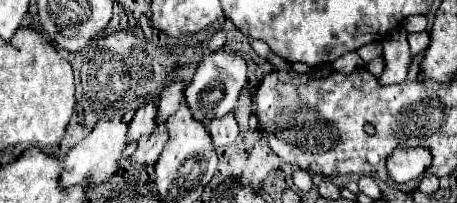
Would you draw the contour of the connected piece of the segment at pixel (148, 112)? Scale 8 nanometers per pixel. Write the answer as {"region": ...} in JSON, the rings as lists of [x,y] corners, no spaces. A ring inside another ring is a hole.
{"region":[[[151,100],[151,102],[143,104],[143,106],[135,112],[135,116],[133,116],[131,124],[129,124],[129,142],[141,138],[143,134],[153,132],[155,124],[157,124],[157,102]]]}

